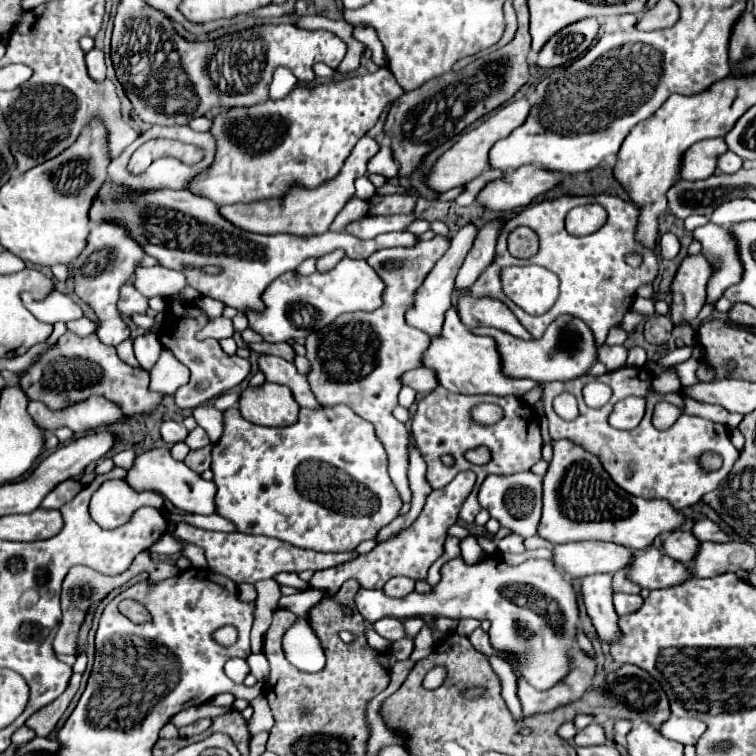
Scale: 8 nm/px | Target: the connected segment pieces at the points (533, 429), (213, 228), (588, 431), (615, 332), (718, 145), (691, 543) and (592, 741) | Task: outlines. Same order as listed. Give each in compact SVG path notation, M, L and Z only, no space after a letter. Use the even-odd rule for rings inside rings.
M436 387L432 393L428 393L426 397L422 397L418 401L418 409L416 415L412 419L412 439L422 455L422 459L426 461L426 481L430 483L432 489L436 489L438 485L448 485L460 471L472 469L476 473L476 485L470 493L470 497L466 497L466 501L462 503L462 509L458 513L458 517L464 523L474 523L474 517L480 511L480 505L476 503L476 491L480 487L480 483L484 481L486 475L490 473L498 473L498 475L512 475L512 473L520 473L520 471L528 471L542 455L542 435L540 435L540 425L538 425L538 415L532 407L528 407L526 403L522 403L518 397L498 397L498 395L456 395L450 393L442 387ZM480 403L496 403L502 407L504 417L494 423L494 425L478 425L472 421L470 417L470 409L474 405ZM478 445L486 445L490 449L490 463L484 467L476 467L466 463L466 459L462 457L462 453L470 447L478 447ZM442 455L452 455L454 457L454 467L444 467L442 463Z
M110 179L102 185L90 209L92 223L106 221L106 217L122 221L122 225L130 229L130 237L134 237L134 241L138 241L138 245L146 249L146 255L158 259L162 267L182 271L188 283L200 295L218 299L224 305L234 307L238 311L262 309L264 303L260 301L260 295L274 281L274 277L280 277L286 271L294 271L308 257L322 257L340 247L346 251L350 259L368 259L378 249L416 243L416 237L406 231L384 233L374 239L358 239L344 231L340 233L326 231L318 237L298 237L286 233L256 235L248 231L242 231L240 235L240 229L222 219L218 213L218 205L214 205L208 199L196 197L188 191L170 191L170 189L160 189L158 193L142 193L138 197L122 197L122 189L118 189L118 185L114 185L114 181ZM240 237L242 237L242 249L240 249ZM188 265L194 265L196 269L188 269ZM202 265L220 265L224 273L204 275L198 271L198 267Z
M622 367L618 371L610 371L610 373L600 375L600 377L594 377L594 381L602 381L602 383L612 387L610 401L600 409L590 409L582 399L582 387L590 379L592 377L578 377L578 379L568 381L568 383L546 383L542 397L544 397L546 417L550 423L550 437L570 439L574 443L582 443L582 447L586 447L588 451L592 451L594 455L600 457L604 469L610 473L614 483L620 485L624 491L628 491L630 495L642 497L642 499L668 499L670 505L674 505L674 509L686 509L686 507L698 503L702 499L702 495L716 489L718 483L730 473L734 461L738 459L738 449L730 443L730 429L726 425L706 421L706 419L696 417L696 415L680 415L678 421L666 431L658 431L652 425L654 405L658 405L660 401L668 401L676 407L682 407L684 401L678 393L670 393L670 395L662 395L662 397L650 393L650 383L652 383L650 371L646 371L644 367L638 367L638 369L636 367ZM562 391L572 393L578 399L580 415L572 421L560 419L552 407L554 397L560 395ZM628 395L648 397L648 409L646 409L644 419L640 421L640 425L634 431L610 429L606 417L610 415L614 403L628 397ZM706 453L720 455L724 461L722 467L716 471L704 469L700 465L700 457Z
M615 326L609 330L605 344L610 346L621 345L626 341L626 339L627 334L625 331L621 327Z
M706 139L696 145L692 145L684 155L682 155L682 169L680 177L688 181L698 181L706 179L714 173L716 169L716 157L728 151L724 139Z
M676 529L664 537L664 553L676 561L690 563L698 551L698 541L692 537L690 531Z
M588 725L588 729L580 731L574 741L576 745L598 745L604 743L604 731L600 725Z

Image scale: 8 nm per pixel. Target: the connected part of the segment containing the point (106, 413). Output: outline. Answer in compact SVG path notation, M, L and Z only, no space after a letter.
M88 397L86 401L76 401L74 405L68 405L66 409L58 409L58 411L46 409L46 405L42 403L30 401L28 413L32 421L44 431L68 427L74 433L94 431L122 417L122 411L104 397Z

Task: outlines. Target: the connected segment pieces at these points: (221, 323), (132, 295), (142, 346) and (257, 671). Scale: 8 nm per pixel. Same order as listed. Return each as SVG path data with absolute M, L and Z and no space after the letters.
M216 317L216 319L210 319L206 327L202 327L202 331L198 331L198 337L202 339L222 339L222 337L232 337L234 329L232 329L232 321L226 319L226 317Z
M122 285L120 299L118 299L118 311L128 319L138 313L144 315L148 311L148 299L140 295L132 285Z
M146 333L144 337L134 339L134 355L136 355L140 367L146 371L150 371L154 367L160 349L162 349L162 343L158 341L158 335L154 335L154 333Z
M258 653L258 655L250 655L246 659L248 667L250 667L250 673L256 677L256 679L266 679L270 669L268 669L268 661L264 657L264 653Z

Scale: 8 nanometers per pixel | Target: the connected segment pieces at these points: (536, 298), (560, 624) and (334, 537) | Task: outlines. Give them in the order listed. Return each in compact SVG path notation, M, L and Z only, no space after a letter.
M535 265L504 269L501 283L505 295L530 315L546 313L558 297L558 277Z
M462 557L448 561L442 567L442 579L428 593L410 593L402 599L386 597L384 591L360 589L354 597L358 613L374 623L382 617L408 619L408 617L450 617L450 619L488 619L490 643L496 649L514 651L522 661L524 679L536 689L550 689L568 673L568 649L576 645L578 607L576 593L570 581L546 559L528 559L516 567L504 563L500 557L484 557L468 565Z
M334 405L334 407L318 407L318 409L300 409L298 421L288 427L260 427L250 421L246 421L238 407L230 407L224 411L224 433L220 441L212 447L212 473L214 473L214 483L218 487L216 493L216 505L218 505L218 515L232 521L240 533L252 533L252 535L266 535L266 537L276 537L284 543L290 543L294 547L302 549L312 549L320 553L344 553L352 551L358 547L360 541L372 539L378 535L382 527L392 523L398 517L398 511L402 507L402 499L394 487L394 483L388 477L388 459L384 453L382 443L374 435L374 427L358 417L350 407L346 405Z

